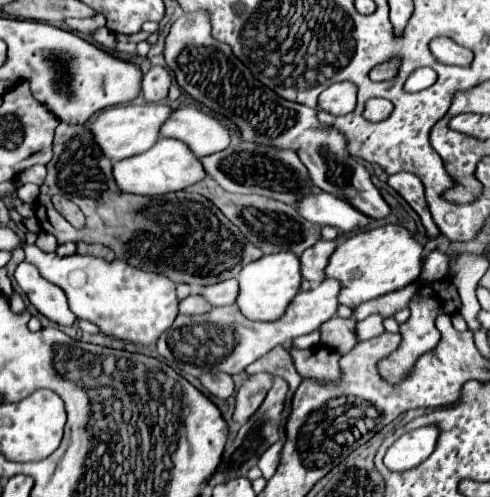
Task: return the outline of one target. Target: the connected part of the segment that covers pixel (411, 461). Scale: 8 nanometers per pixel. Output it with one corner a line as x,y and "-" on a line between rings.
421,426
421,428
415,428
411,432
403,434
387,450
387,454
383,458
385,466
393,472
411,470
411,468
419,466
435,450
439,434
441,434
441,430
437,430
437,426

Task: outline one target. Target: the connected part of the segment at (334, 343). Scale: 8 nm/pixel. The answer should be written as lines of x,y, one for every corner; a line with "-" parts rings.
333,316
325,326
321,326
321,344
331,346
339,354
347,354
359,344
357,320
355,318
343,320
343,318

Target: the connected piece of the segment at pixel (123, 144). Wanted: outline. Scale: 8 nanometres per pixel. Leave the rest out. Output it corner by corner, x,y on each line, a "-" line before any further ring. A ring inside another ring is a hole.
163,104
111,106
111,108
105,108
103,112
97,114
97,118
89,124
89,132
95,140
95,144
101,148
101,152
109,160
117,162
117,160
141,154
143,150
153,146
153,142
159,138
159,126
169,116
169,112
171,112
171,108
163,106

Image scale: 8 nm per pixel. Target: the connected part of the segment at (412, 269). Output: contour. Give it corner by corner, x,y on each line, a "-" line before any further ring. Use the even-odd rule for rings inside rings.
387,224
367,232
353,234
345,242
341,242
329,256
325,278
341,282
339,304
345,304
351,310
355,310
365,300
379,298
387,292
399,290
415,282
421,274
421,262
423,262
423,246
403,226

